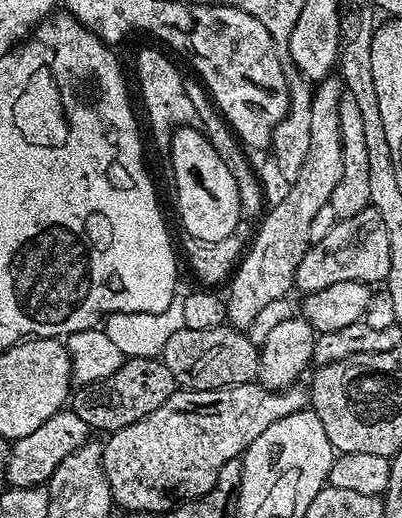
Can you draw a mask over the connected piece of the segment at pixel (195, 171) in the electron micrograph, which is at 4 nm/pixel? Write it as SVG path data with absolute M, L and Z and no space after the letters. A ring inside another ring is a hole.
M179 126L169 137L171 144L171 176L175 179L175 204L179 207L182 231L205 243L221 242L237 230L241 218L241 201L238 197L237 181L229 174L229 169L221 160L217 150L209 142L206 134L195 126Z

